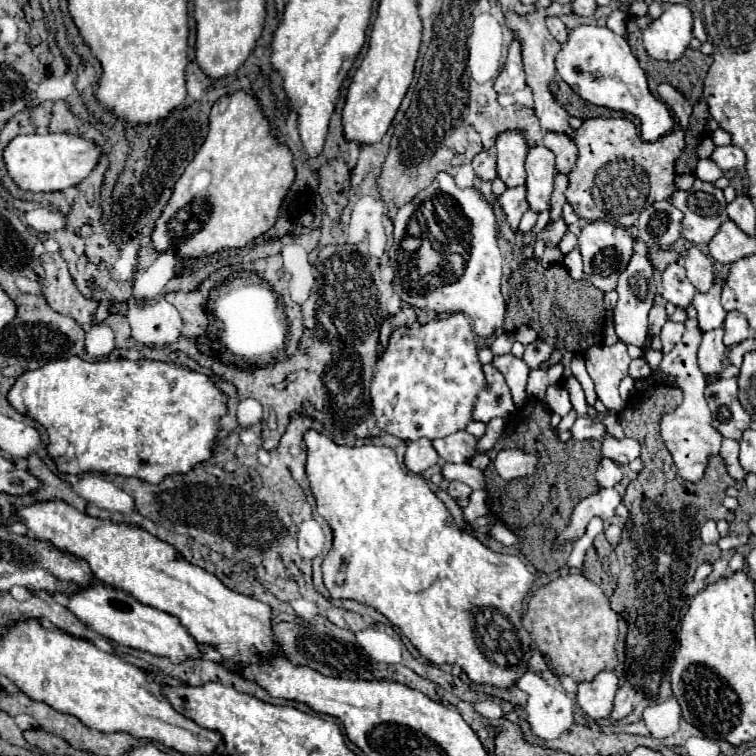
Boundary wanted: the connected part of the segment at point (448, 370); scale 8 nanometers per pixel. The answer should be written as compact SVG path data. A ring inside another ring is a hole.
M460 312L424 326L394 330L374 370L370 394L376 424L402 440L434 440L464 430L476 396L486 386L472 324Z

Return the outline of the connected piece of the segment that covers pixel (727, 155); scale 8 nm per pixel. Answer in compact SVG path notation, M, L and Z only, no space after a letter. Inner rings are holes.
M722 146L716 148L710 156L712 162L716 162L716 166L724 172L728 170L744 170L746 164L746 154L738 148L738 146Z

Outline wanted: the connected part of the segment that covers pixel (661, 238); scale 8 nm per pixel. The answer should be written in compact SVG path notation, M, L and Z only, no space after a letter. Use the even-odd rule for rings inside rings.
M662 200L644 208L638 220L640 240L648 246L672 246L680 238L680 222L682 212L670 204L670 200Z

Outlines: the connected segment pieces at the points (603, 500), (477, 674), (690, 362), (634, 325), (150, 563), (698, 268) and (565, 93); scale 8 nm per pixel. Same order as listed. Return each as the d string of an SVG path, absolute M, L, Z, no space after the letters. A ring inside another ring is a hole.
M600 488L596 494L584 498L576 508L574 508L574 514L572 514L572 524L558 534L558 540L556 544L562 544L562 540L578 540L590 518L592 516L600 516L602 520L608 520L614 516L614 510L616 506L620 504L620 494L614 490L614 488Z
M314 430L306 432L304 442L306 442L306 450L308 450L306 476L308 476L308 482L310 482L312 494L316 498L316 508L318 508L320 516L330 524L332 534L334 534L334 544L332 544L328 556L324 558L324 564L322 564L324 584L330 590L332 598L356 600L360 604L366 604L366 606L378 610L392 624L396 624L402 630L402 634L416 646L420 656L424 656L432 664L458 664L474 684L490 684L490 686L496 686L496 688L502 688L502 690L514 686L520 680L520 676L528 670L528 662L532 658L532 652L530 652L532 640L530 640L530 634L522 628L522 622L520 622L524 596L528 594L528 590L534 582L534 574L526 568L526 564L518 556L500 554L500 552L494 552L494 550L486 548L478 538L468 536L460 526L456 526L456 522L450 516L450 512L446 510L446 506L428 488L426 480L420 478L420 476L414 476L414 474L404 474L404 470L400 468L392 448L384 446L384 458L382 458L382 450L378 446L354 446L354 448L338 446L338 444L330 442L326 436L322 436Z
M692 306L686 308L686 322L684 322L684 326L686 326L686 332L684 332L680 344L676 344L672 352L664 354L664 360L660 364L662 372L668 374L670 378L674 378L670 384L678 386L684 392L684 402L672 414L664 414L662 416L660 432L662 432L662 440L666 442L672 458L674 458L674 464L676 464L680 476L690 480L690 482L698 482L704 476L708 458L712 454L720 452L722 436L712 428L712 414L710 414L710 408L708 408L708 404L704 400L706 380L704 380L704 374L700 372L698 362L696 362L696 350L700 346L702 332L700 332L700 326L698 326L696 310Z
M632 254L632 260L628 262L628 268L620 274L616 292L618 292L618 304L614 310L614 322L616 322L616 334L624 344L636 344L642 348L646 354L648 348L644 346L646 340L646 328L648 328L648 314L654 303L654 294L656 294L656 280L654 280L654 266L648 260L646 254ZM640 338L640 342L636 340Z
M62 500L34 502L28 506L20 506L16 508L14 514L22 524L26 524L28 536L34 536L36 540L44 540L62 552L68 552L72 556L86 560L98 582L130 592L138 602L176 616L196 642L212 644L222 654L224 660L234 660L238 664L254 664L254 662L268 658L274 652L280 652L272 636L272 622L270 622L272 612L266 604L258 602L252 596L232 592L214 574L184 560L184 556L180 556L180 552L172 544L152 536L144 528L134 526L134 524L118 524L112 520L88 516L84 512L78 512L76 508L72 508L70 504Z
M692 246L684 258L684 268L688 274L688 280L696 286L698 292L708 292L714 284L714 264L712 260L702 254L696 246Z
M554 78L550 82L550 90L552 90L552 96L554 100L570 114L570 116L576 116L580 120L588 120L588 118L610 118L610 116L616 116L616 112L608 110L608 108L600 108L600 106L594 106L594 104L588 104L586 100L582 100L568 84L564 84L560 78Z

